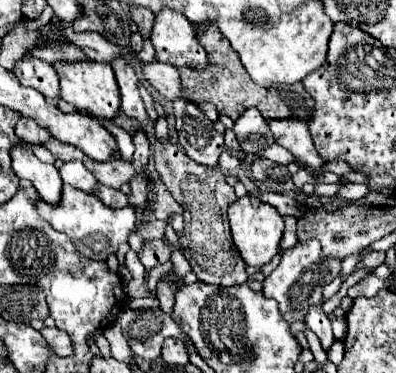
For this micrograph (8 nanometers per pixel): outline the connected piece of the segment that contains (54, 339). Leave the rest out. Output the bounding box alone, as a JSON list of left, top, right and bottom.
[40,328,72,356]

